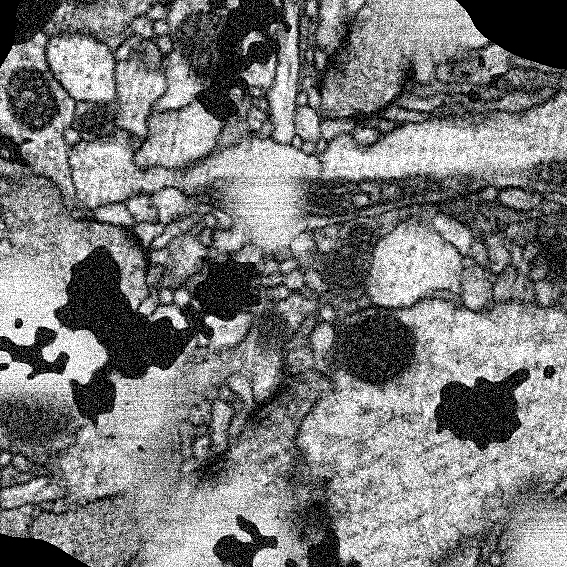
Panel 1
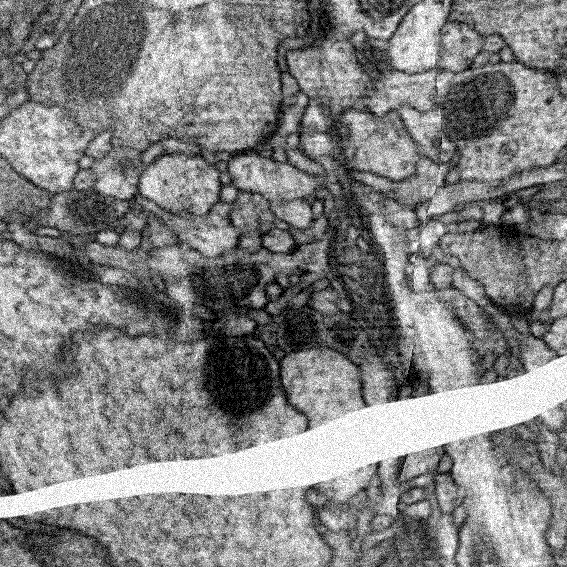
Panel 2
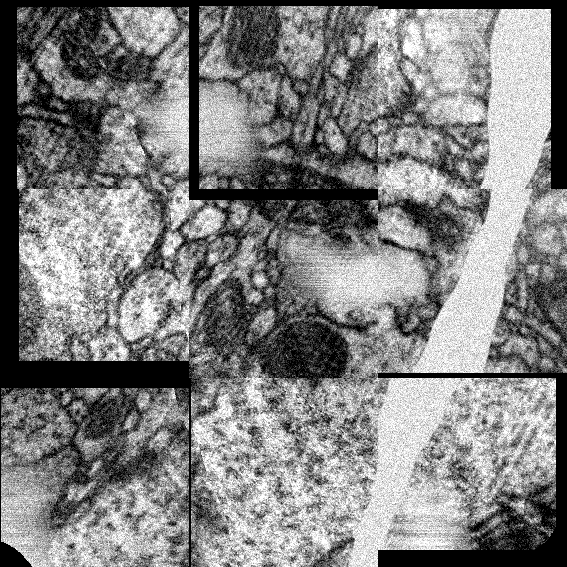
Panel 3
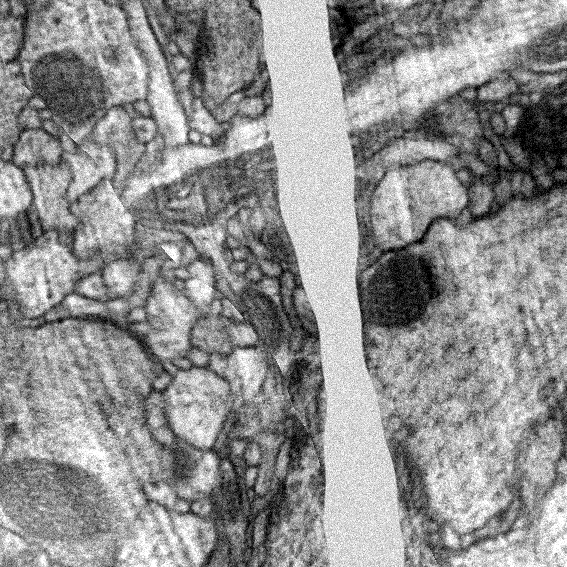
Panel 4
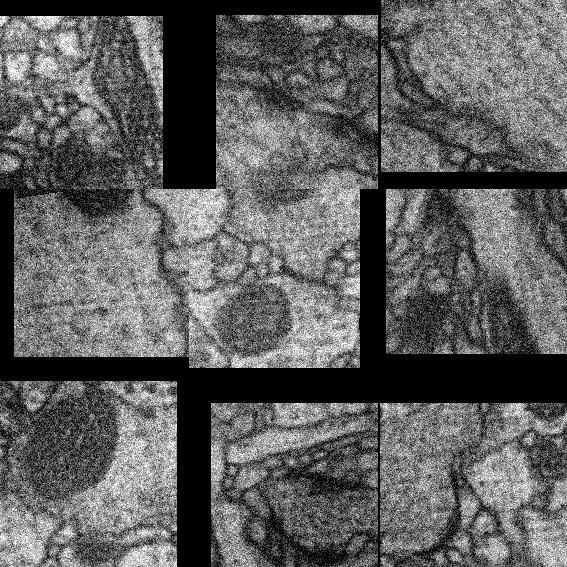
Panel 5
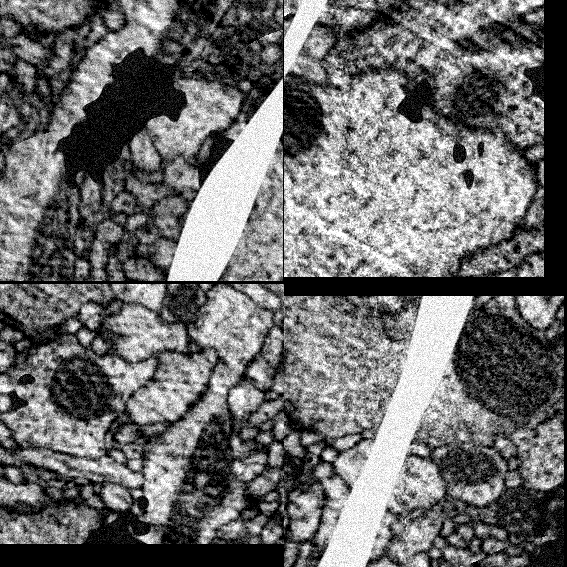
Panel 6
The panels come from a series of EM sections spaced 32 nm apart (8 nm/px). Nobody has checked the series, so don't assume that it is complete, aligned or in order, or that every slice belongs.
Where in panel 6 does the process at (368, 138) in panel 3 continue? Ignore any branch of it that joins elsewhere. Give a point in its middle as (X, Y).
(114, 17)

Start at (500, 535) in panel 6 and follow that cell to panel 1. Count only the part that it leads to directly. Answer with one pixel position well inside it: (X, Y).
(187, 431)

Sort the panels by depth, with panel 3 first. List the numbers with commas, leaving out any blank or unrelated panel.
3, 2, 4, 5, 1, 6

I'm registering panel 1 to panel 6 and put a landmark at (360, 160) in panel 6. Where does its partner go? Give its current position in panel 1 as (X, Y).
(397, 428)

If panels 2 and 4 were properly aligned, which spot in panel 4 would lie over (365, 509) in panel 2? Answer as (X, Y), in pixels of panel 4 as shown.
(474, 169)

